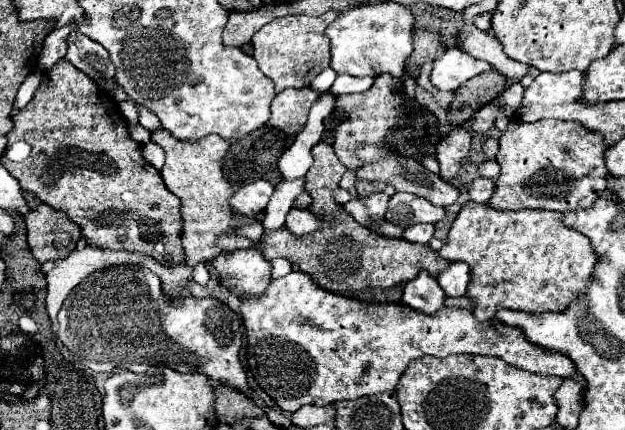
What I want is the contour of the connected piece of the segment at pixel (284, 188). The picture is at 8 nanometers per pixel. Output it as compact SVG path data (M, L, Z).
M303 178L291 180L291 182L281 182L275 188L275 192L273 192L273 196L271 196L271 200L269 200L269 204L267 204L267 208L264 210L262 225L265 234L281 228L285 224L287 212L291 210L293 200L301 192L303 192Z

